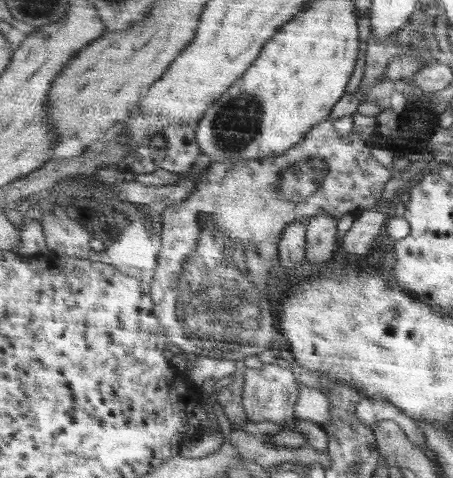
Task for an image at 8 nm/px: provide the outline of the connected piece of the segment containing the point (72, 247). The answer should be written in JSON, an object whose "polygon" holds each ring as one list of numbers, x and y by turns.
{"polygon":[[44,215,40,223,50,255,88,259,92,251,90,247,92,239,82,225,78,225,72,219,66,219,64,215,48,215,48,217]]}

